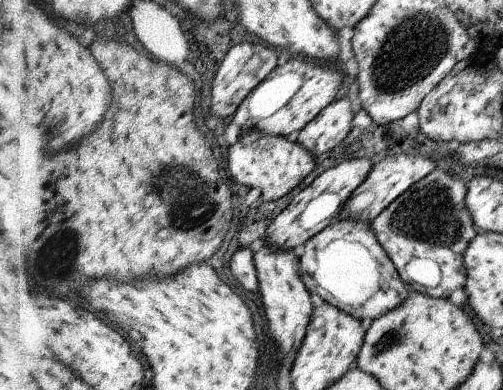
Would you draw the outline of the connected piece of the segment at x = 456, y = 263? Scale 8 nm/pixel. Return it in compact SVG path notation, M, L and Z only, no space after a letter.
M435 169L402 193L372 221L378 240L386 248L411 293L449 297L455 289L466 286L463 254L471 240L479 235L473 215L466 205L467 195L468 185Z

